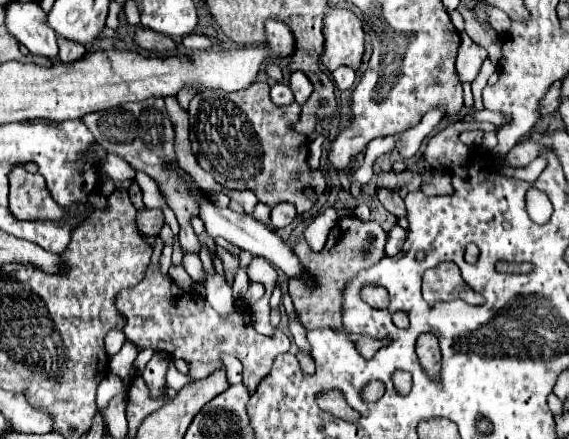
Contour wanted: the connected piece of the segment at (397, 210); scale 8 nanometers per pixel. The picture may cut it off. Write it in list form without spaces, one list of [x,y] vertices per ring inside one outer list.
[[[378,189],[378,199],[380,203],[386,207],[386,211],[390,211],[396,217],[406,217],[406,209],[404,209],[404,199],[390,189]]]

